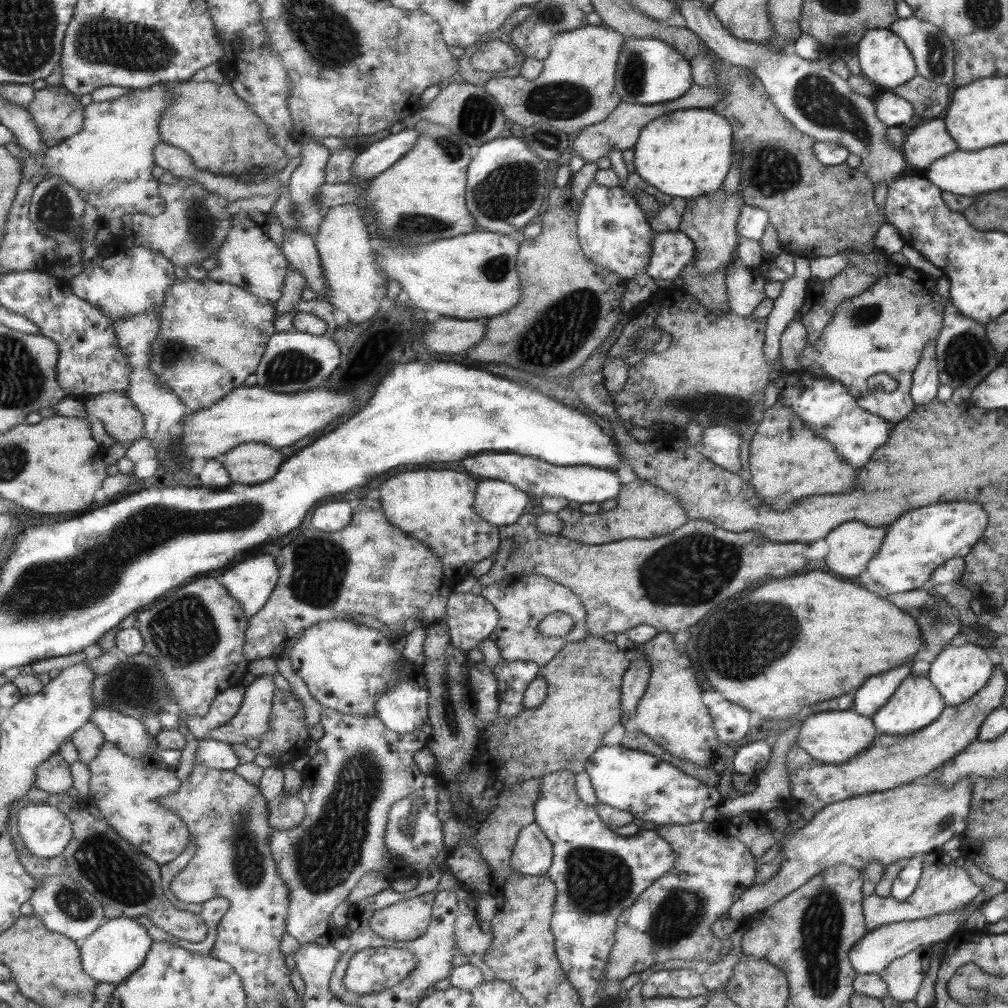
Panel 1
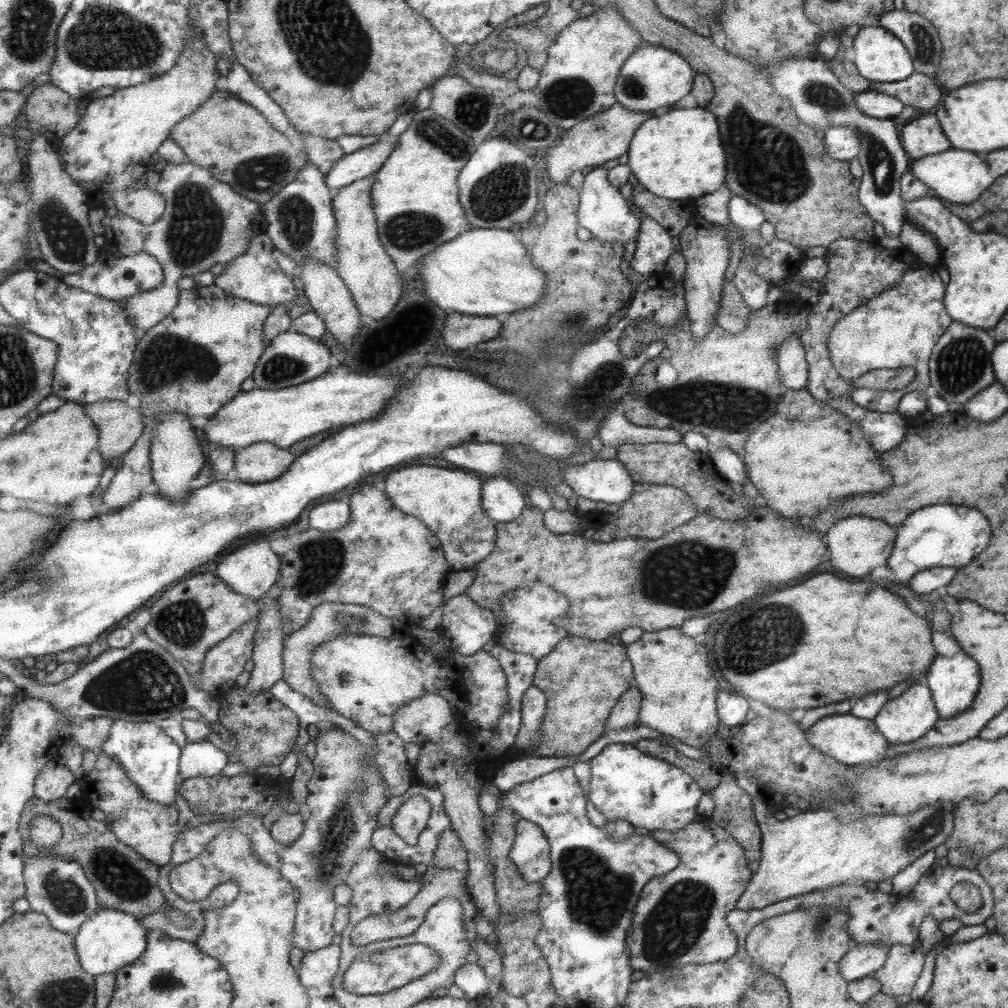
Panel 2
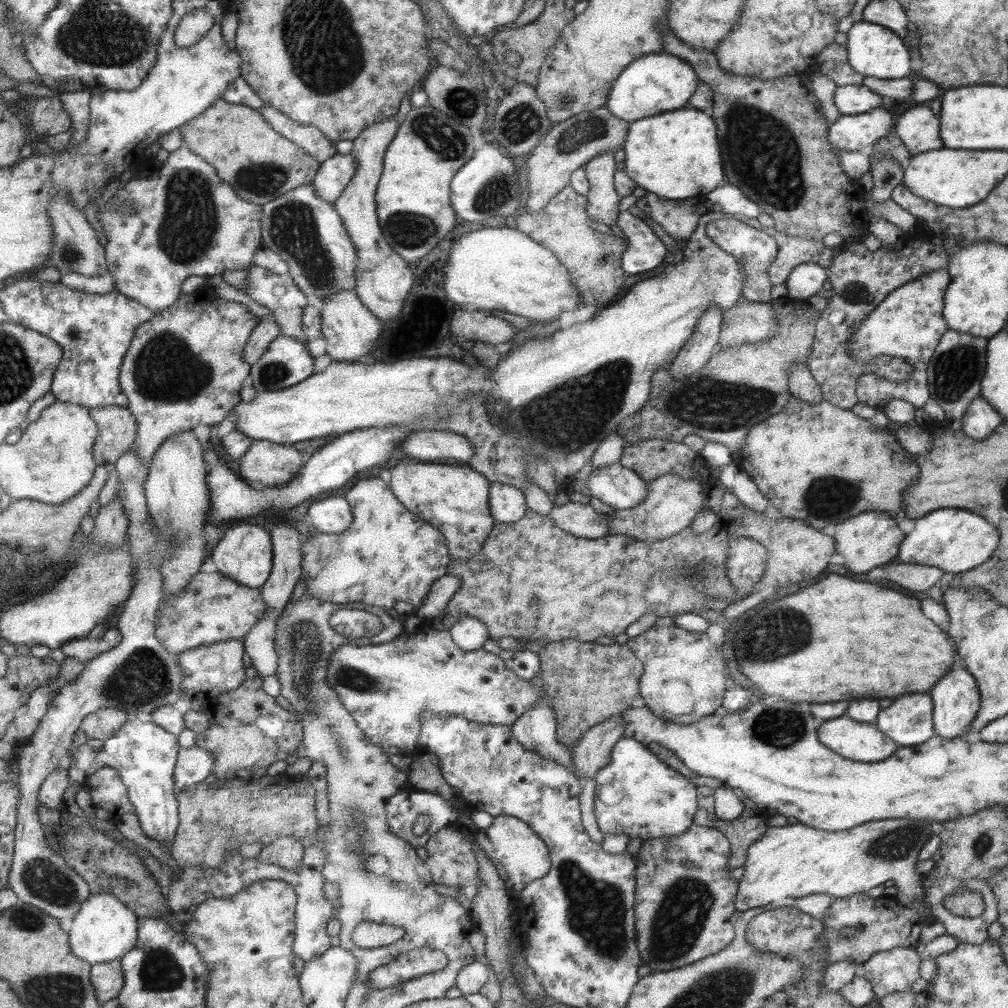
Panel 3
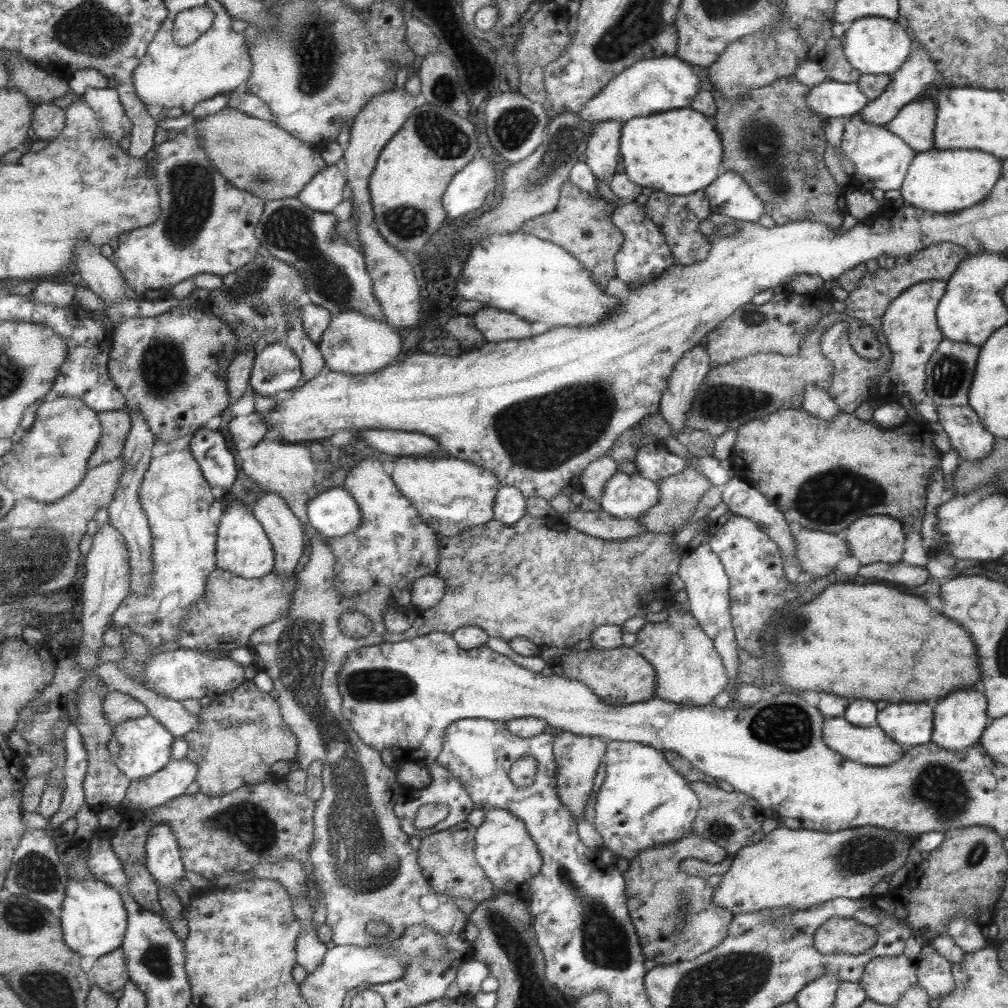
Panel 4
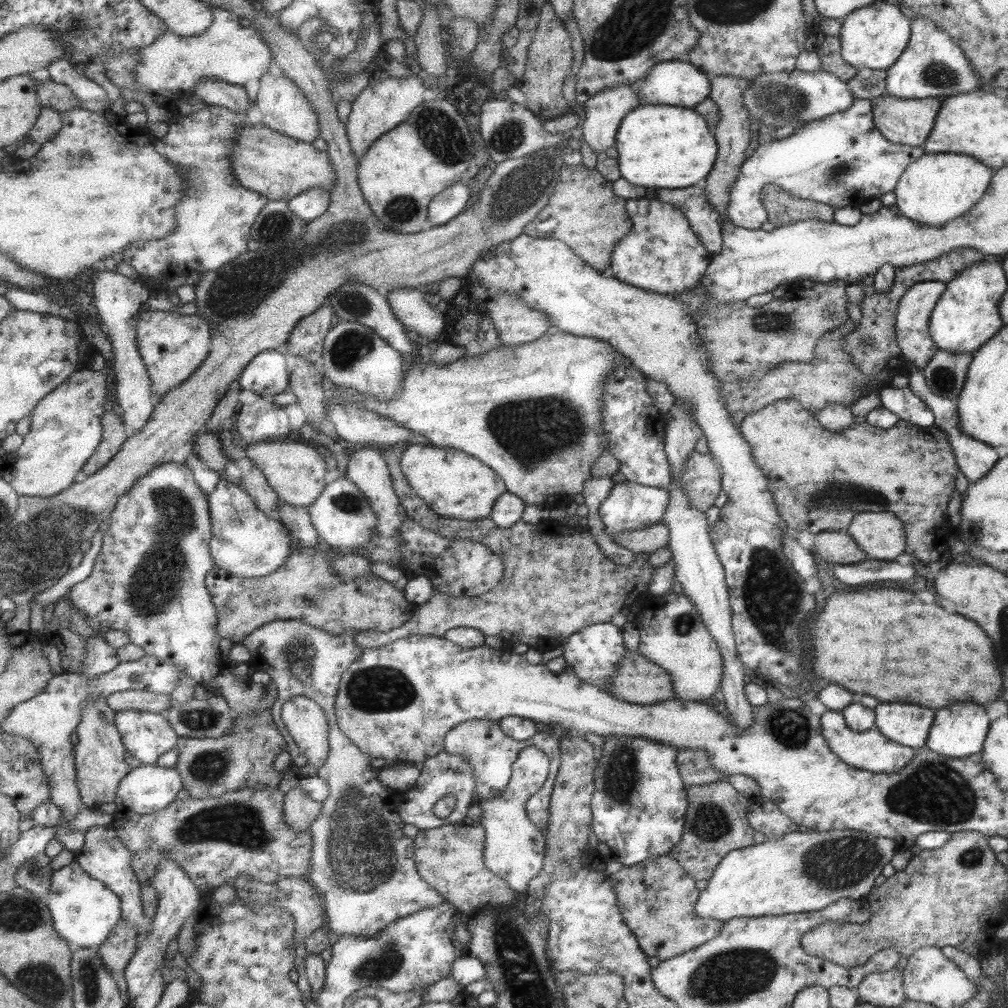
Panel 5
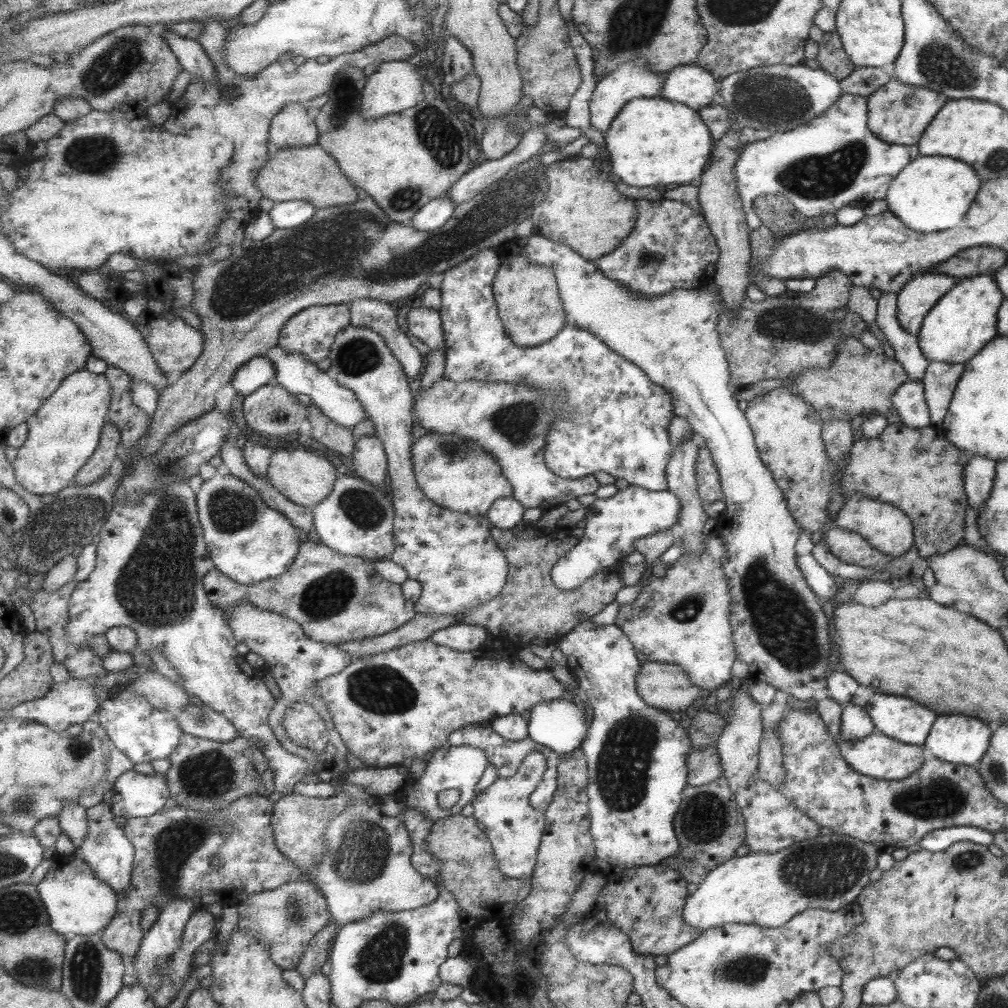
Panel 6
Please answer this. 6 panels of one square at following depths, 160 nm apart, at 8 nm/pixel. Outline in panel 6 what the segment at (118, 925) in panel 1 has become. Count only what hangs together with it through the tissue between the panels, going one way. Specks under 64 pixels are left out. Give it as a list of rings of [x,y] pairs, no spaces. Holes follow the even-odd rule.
[[[78,854],[68,857],[55,855],[51,867],[37,885],[53,928],[69,939],[104,931],[118,913],[119,897],[116,890],[100,879],[94,873],[94,868]]]

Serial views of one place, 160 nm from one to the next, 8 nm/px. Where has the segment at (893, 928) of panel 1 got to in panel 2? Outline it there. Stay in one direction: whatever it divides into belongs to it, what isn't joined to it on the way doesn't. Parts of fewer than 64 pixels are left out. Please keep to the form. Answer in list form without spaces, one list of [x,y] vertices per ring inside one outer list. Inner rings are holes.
[[[866,944],[851,947],[837,964],[837,971],[845,982],[871,976],[885,960],[888,945]]]

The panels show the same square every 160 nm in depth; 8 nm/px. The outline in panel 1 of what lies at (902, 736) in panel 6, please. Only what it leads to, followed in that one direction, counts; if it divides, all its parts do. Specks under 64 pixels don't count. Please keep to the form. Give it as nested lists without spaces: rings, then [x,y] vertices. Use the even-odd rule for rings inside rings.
[[[907,676],[901,682],[890,700],[873,714],[872,719],[880,734],[905,735],[923,729],[937,720],[939,713],[946,708],[942,695],[935,690],[927,677]]]

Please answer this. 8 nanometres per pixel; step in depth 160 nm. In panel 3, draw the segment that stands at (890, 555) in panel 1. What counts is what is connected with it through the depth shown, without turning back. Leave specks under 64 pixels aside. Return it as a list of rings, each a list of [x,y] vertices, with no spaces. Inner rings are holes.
[[[959,508],[935,510],[916,519],[913,531],[907,534],[899,549],[901,564],[931,566],[953,576],[983,565],[996,552],[999,543],[998,530],[981,516]]]

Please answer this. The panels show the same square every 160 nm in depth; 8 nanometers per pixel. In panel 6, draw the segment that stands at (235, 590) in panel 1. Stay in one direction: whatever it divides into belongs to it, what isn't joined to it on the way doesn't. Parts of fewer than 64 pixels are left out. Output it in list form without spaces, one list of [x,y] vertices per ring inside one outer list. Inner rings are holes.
[[[228,473],[207,479],[198,491],[198,510],[215,567],[246,585],[283,577],[298,558],[304,536],[293,522],[273,510],[247,481]]]

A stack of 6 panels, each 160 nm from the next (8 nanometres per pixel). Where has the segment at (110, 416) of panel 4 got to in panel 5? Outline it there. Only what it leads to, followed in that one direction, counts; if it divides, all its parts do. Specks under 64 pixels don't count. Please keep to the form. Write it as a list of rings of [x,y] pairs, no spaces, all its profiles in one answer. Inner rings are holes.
[[[111,410],[102,416],[104,433],[96,453],[83,467],[82,477],[88,477],[105,468],[121,452],[122,446],[129,438],[125,434],[124,420],[121,413]]]

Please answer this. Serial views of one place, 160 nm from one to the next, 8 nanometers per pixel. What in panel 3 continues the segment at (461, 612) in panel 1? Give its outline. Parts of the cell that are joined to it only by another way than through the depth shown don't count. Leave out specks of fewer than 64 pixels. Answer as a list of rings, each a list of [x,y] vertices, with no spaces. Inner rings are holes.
[[[462,614],[450,629],[451,639],[459,650],[474,651],[489,639],[488,629],[478,618]]]

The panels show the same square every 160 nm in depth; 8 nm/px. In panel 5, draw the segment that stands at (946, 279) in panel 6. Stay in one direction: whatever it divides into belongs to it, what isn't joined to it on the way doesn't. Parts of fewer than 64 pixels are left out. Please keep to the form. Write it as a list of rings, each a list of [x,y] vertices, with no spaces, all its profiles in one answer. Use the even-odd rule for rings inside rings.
[[[937,281],[918,282],[906,290],[906,294],[899,300],[896,313],[896,341],[901,351],[901,361],[906,365],[913,365],[921,369],[938,351],[938,347],[931,340],[929,331],[930,314],[946,290],[946,283]]]

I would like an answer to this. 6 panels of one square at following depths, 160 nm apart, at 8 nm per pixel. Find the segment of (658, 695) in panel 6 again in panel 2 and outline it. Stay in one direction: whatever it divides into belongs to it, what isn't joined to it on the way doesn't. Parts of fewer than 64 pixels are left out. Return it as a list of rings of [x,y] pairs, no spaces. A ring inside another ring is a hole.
[[[567,637],[546,657],[536,661],[532,684],[546,696],[546,714],[540,726],[540,742],[515,757],[577,756],[602,734],[606,718],[631,686],[630,660],[623,644],[607,644],[582,637]]]

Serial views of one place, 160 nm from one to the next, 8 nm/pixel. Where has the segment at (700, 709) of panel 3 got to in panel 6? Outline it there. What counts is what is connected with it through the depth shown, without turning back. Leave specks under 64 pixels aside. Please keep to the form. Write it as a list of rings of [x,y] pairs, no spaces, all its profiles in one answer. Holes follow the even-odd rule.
[[[703,535],[703,548],[697,553],[697,556],[693,556],[693,553],[687,553],[685,556],[681,555],[666,568],[665,574],[661,578],[655,578],[652,575],[649,576],[649,581],[645,580],[642,588],[639,590],[637,597],[633,602],[629,604],[623,604],[618,606],[617,615],[615,616],[614,625],[618,626],[619,630],[627,636],[627,639],[633,644],[635,650],[639,650],[647,661],[676,664],[683,667],[683,670],[688,674],[690,681],[696,687],[703,687],[706,694],[713,693],[713,688],[721,686],[725,680],[729,680],[729,674],[731,674],[731,664],[736,659],[736,650],[734,647],[733,634],[731,634],[731,594],[728,580],[723,576],[723,570],[721,570],[721,558],[723,554],[726,554],[726,546],[720,538],[715,536]]]

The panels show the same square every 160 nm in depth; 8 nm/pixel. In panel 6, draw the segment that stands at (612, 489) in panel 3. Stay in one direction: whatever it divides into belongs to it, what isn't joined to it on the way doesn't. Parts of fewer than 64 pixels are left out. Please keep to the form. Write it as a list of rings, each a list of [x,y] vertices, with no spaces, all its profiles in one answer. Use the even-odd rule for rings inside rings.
[[[629,485],[618,490],[611,498],[597,498],[586,508],[585,518],[581,524],[583,536],[569,552],[565,553],[565,556],[555,562],[550,578],[558,590],[571,591],[593,577],[600,569],[619,565],[625,553],[634,551],[634,543],[639,538],[670,530],[677,523],[678,517],[678,498],[667,490],[655,492]]]

